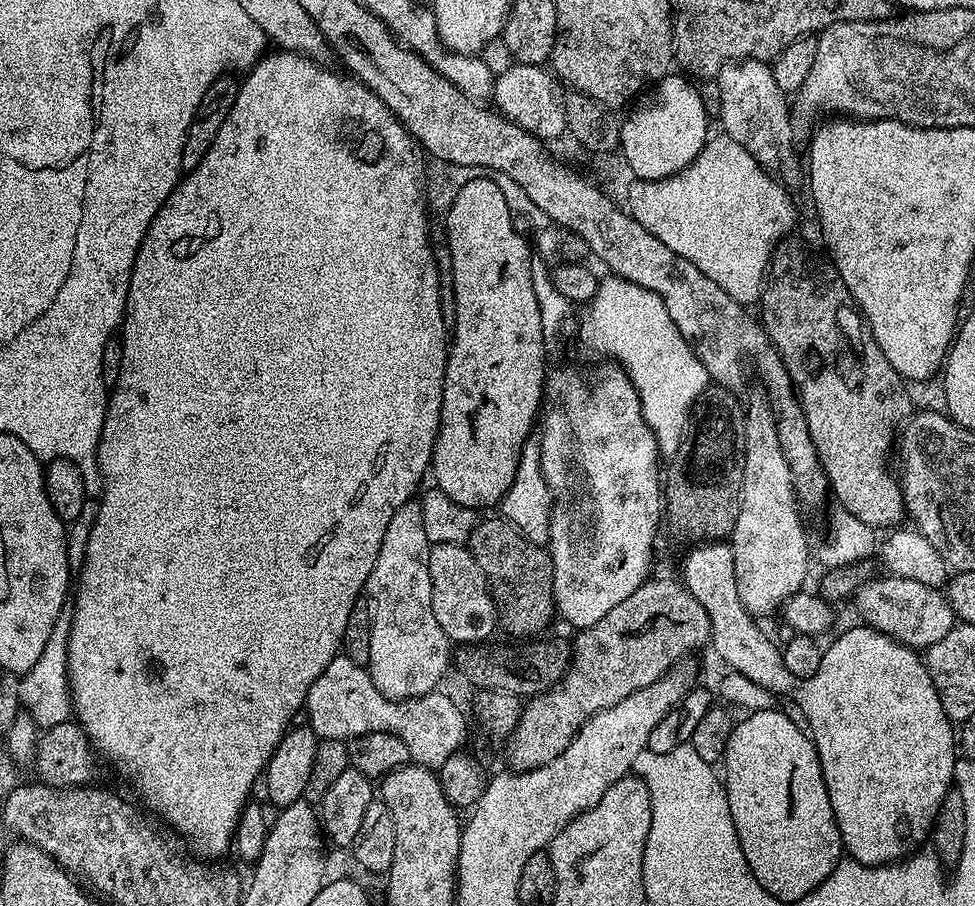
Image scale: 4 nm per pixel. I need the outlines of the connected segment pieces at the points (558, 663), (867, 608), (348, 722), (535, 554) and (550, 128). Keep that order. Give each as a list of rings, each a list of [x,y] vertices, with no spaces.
[[[548,640],[545,644],[540,644],[537,648],[528,648],[525,652],[520,652],[517,656],[511,656],[506,649],[484,648],[488,646],[464,646],[459,649],[460,653],[455,653],[454,664],[460,667],[460,672],[475,687],[480,690],[491,690],[494,692],[509,692],[521,698],[531,698],[541,696],[543,692],[549,692],[554,685],[559,684],[565,672],[568,671],[569,663],[572,659],[572,649],[567,643],[560,640]]]
[[[885,575],[883,579],[869,579],[868,583],[861,585],[854,597],[854,605],[867,627],[886,634],[897,644],[917,650],[926,650],[950,634],[957,619],[947,595],[941,589],[922,586],[922,582],[910,582],[910,578]]]
[[[338,654],[332,659],[330,666],[326,666],[326,670],[322,670],[322,674],[318,674],[314,686],[310,686],[306,701],[306,713],[308,712],[306,724],[316,732],[320,740],[347,742],[353,736],[371,732],[389,732],[402,738],[402,742],[406,742],[406,750],[410,750],[415,763],[421,764],[424,768],[439,770],[442,762],[446,762],[446,758],[450,758],[465,747],[464,735],[468,732],[468,724],[464,721],[459,706],[442,693],[443,691],[437,690],[409,700],[389,700],[386,694],[380,692],[380,685],[372,681],[372,675],[365,665],[350,662],[348,656]]]
[[[503,518],[484,520],[473,527],[466,541],[467,548],[472,551],[472,557],[482,566],[482,574],[486,574],[488,591],[496,604],[496,618],[501,629],[505,628],[512,636],[532,636],[540,632],[552,616],[557,615],[554,602],[554,566],[547,547],[530,542],[519,528],[515,528]]]
[[[513,63],[511,67],[506,69],[501,76],[499,73],[495,77],[491,94],[491,99],[496,100],[496,104],[494,103],[495,111],[503,116],[505,120],[512,121],[522,130],[526,130],[529,134],[535,136],[537,140],[547,142],[564,134],[568,127],[566,114],[564,113],[564,96],[561,93],[556,93],[557,81],[554,79],[553,73],[547,67],[538,64]]]

